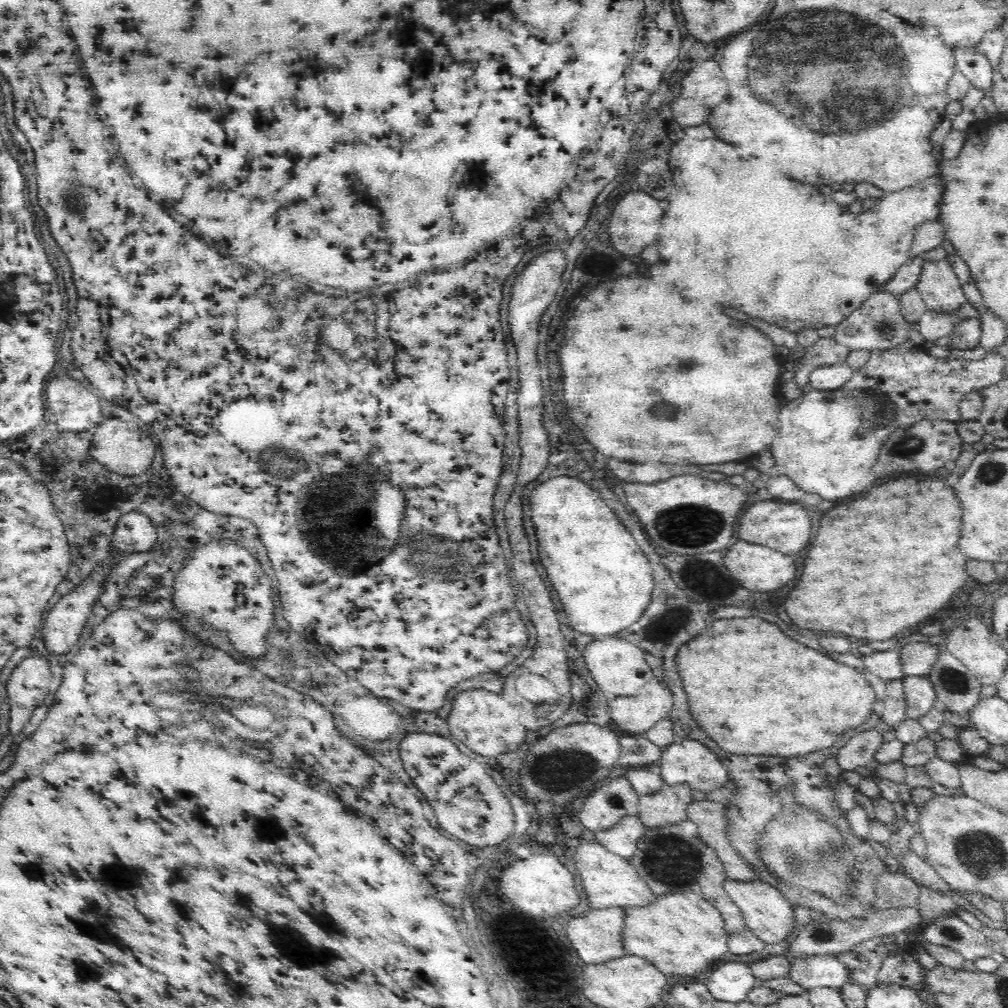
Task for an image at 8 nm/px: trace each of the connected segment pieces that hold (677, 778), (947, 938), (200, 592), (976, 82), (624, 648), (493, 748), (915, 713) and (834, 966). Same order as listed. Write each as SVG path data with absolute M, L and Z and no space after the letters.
M682 739L668 744L662 750L662 756L657 764L664 785L674 786L674 784L686 783L692 790L702 790L709 794L726 784L726 769L720 763L718 755L696 740Z
M958 916L938 917L925 923L928 942L956 950L968 961L990 957L994 951L982 930L974 930Z
M212 542L194 552L194 556L178 572L174 584L176 608L194 614L200 622L208 622L220 630L228 630L230 642L246 656L262 658L266 654L264 638L272 628L272 582L264 574L260 562L234 542Z
M956 48L954 56L956 64L953 67L967 76L972 86L990 93L990 88L997 78L988 57L974 48Z
M604 638L586 646L586 666L600 690L608 697L634 696L640 688L653 679L652 669L644 658L644 652L620 638Z
M466 690L466 692L460 692L456 696L456 700L452 702L452 708L450 708L447 718L452 736L460 738L461 742L464 742L468 748L472 748L480 756L498 756L498 754L516 750L524 742L528 731L536 731L528 730L528 728L524 727L524 724L520 722L520 714L518 714L516 706L510 706L508 702L504 702L504 698L501 695L495 692L488 692L488 690Z
M905 676L902 683L904 683L908 719L918 720L937 705L936 691L927 676Z
M812 956L791 960L789 978L806 991L816 987L840 988L850 982L849 971L837 956Z

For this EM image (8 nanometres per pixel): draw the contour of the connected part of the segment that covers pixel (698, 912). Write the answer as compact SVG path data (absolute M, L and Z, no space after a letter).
M683 891L660 895L656 902L648 906L623 909L626 914L622 942L627 955L646 958L666 976L696 976L729 950L726 946L729 936L724 930L720 911L698 893Z

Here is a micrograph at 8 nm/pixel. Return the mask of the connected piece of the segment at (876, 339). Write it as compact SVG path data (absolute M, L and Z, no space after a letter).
M880 290L868 296L854 312L836 325L834 339L851 350L872 350L892 348L908 340L909 322L900 313L900 299L897 295Z

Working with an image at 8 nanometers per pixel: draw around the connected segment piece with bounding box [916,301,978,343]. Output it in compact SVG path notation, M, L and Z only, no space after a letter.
M968 301L953 312L926 310L916 323L916 327L925 341L944 342L953 332L954 324L960 320L978 318L978 311Z

